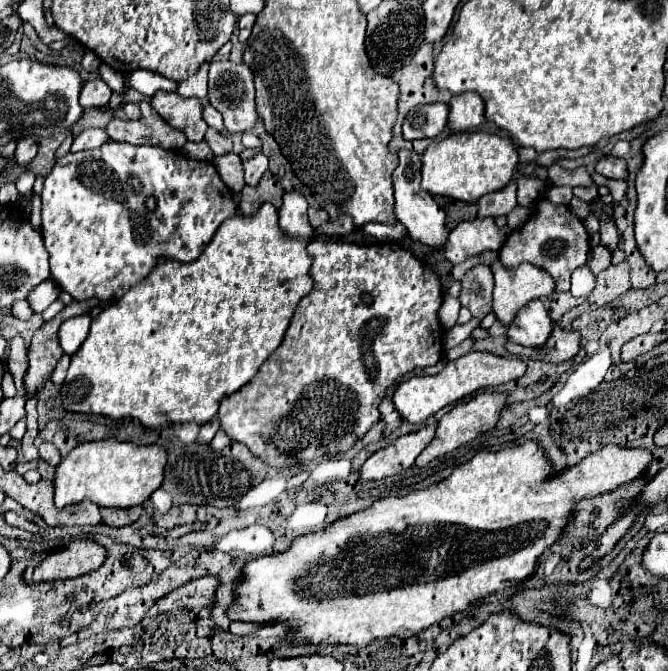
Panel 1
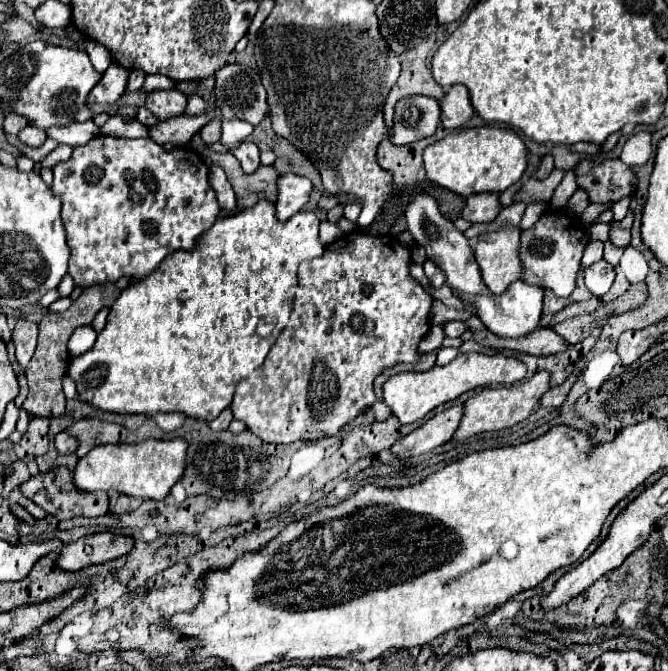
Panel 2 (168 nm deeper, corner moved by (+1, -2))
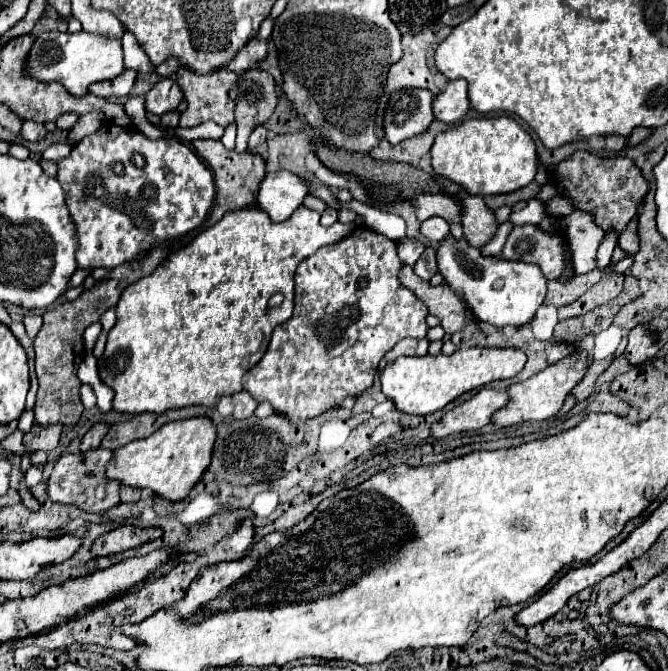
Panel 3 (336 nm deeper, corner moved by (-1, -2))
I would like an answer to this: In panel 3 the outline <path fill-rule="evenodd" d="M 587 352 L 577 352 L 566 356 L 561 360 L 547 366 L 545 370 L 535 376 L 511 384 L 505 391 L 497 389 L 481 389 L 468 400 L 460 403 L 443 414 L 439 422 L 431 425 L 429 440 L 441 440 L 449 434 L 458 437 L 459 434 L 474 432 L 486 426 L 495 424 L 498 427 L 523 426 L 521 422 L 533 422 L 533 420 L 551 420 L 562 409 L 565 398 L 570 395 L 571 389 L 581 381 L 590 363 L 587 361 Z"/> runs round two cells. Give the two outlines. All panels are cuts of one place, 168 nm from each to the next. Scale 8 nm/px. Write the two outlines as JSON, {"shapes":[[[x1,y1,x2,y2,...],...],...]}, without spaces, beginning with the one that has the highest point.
{"shapes":[[[577,352,566,356,561,360,547,366,545,370,535,374,535,376,511,384,506,388,508,396,507,404,495,410,490,418,491,424,498,427,523,426,521,422,533,422,533,420,551,420,562,409,565,398,570,395,571,389,581,381,590,363,587,361,587,352]],[[481,389,476,394,473,394,473,396,470,396,468,400,445,412,439,422,431,425,429,440,433,441,434,438,435,440,441,440,441,438,447,438,449,434,454,434,455,437,458,437,459,434,479,430,486,426,486,424,490,424,490,418,495,410,502,408,503,405,507,404,507,401,508,396,506,391]]]}

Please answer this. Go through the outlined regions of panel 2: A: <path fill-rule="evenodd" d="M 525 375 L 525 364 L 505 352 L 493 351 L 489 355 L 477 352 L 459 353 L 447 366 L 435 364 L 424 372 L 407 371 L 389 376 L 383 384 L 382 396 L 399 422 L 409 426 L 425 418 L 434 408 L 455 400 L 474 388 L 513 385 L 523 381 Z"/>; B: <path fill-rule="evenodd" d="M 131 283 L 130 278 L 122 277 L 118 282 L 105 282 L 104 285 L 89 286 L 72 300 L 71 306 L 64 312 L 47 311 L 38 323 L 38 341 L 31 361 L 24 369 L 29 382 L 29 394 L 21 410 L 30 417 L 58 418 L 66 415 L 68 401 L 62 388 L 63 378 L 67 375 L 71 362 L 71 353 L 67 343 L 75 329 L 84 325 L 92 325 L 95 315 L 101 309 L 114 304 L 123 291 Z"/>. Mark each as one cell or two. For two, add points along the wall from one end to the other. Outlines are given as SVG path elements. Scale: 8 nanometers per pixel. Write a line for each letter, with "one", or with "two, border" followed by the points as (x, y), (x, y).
A: one
B: one

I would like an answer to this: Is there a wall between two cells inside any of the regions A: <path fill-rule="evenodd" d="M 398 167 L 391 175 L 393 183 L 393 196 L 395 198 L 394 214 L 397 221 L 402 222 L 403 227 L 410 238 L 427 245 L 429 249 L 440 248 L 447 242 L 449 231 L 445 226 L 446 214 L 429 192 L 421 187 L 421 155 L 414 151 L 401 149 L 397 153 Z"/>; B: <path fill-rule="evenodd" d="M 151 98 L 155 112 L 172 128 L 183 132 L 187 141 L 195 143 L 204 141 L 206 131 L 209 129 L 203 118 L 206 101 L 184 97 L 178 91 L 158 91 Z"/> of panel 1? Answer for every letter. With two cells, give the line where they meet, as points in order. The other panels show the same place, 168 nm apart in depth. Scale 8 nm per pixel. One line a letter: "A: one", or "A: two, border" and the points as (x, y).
A: one
B: one

